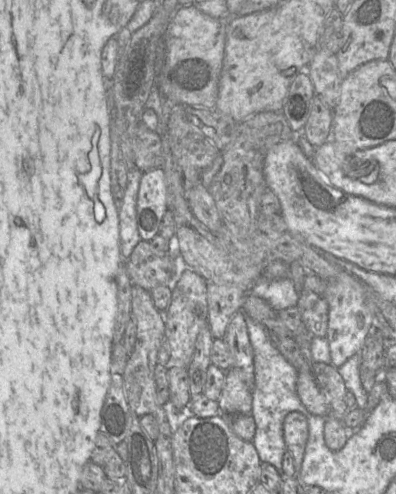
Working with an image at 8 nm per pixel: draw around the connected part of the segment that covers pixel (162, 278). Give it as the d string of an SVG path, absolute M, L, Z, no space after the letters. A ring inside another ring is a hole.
M141 240L127 260L126 268L133 286L151 292L158 286L168 284L175 264L169 254L157 253L148 241Z

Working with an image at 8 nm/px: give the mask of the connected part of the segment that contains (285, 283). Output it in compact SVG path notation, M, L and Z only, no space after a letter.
M261 277L248 294L265 300L275 311L296 306L299 292L290 277L270 279Z

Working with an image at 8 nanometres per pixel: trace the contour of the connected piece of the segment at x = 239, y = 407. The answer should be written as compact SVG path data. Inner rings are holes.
M237 369L225 372L225 382L219 399L220 414L227 417L247 415L252 410L252 389L240 378Z

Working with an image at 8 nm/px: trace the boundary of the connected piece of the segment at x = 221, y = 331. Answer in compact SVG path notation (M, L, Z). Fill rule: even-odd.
M208 282L208 326L214 339L224 337L232 316L241 310L246 294L238 287Z

